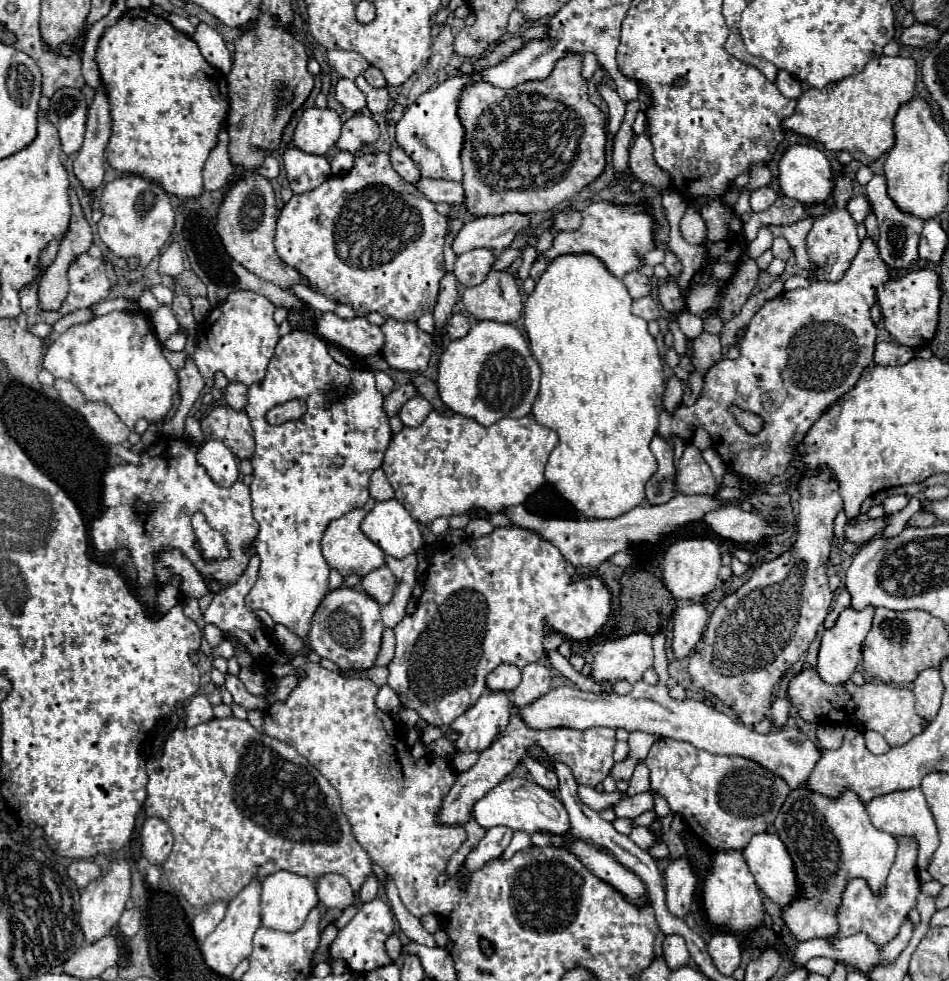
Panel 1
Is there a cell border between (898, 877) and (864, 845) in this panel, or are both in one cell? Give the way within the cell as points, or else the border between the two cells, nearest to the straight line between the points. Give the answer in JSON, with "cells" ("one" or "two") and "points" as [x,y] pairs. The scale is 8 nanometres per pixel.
{"cells":"two","points":[[846,883],[851,878],[861,877],[868,882],[868,885],[875,892],[881,891],[885,887],[888,873],[895,861],[897,851],[895,836]]}

